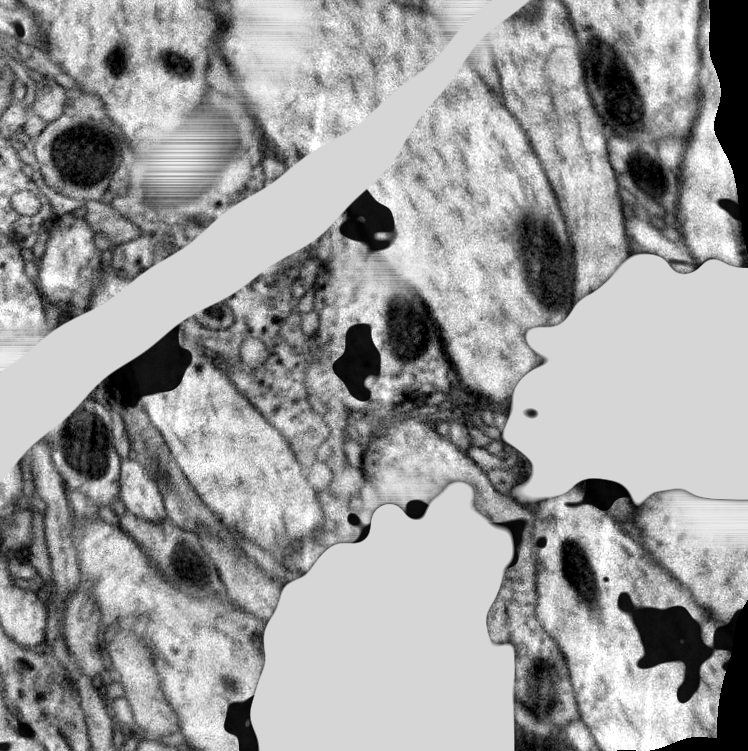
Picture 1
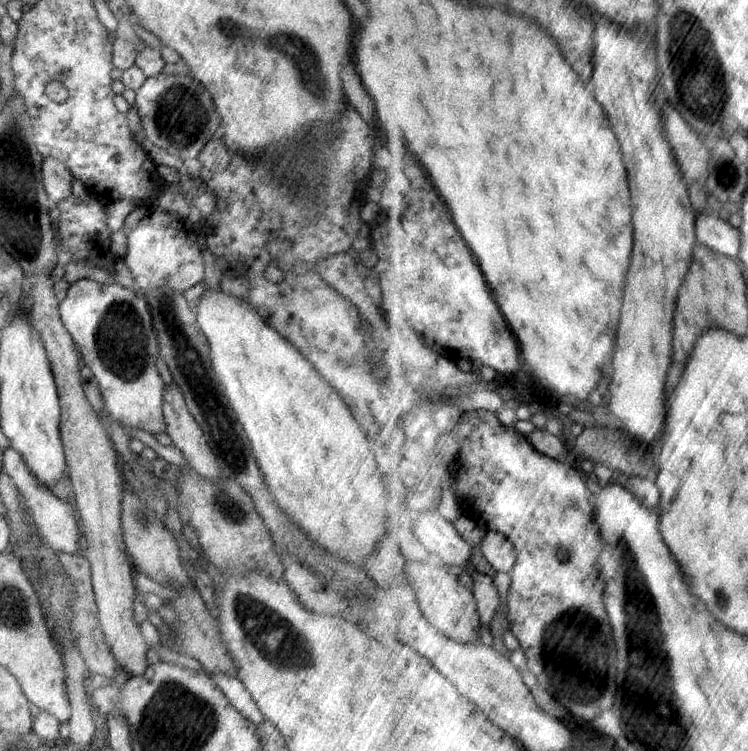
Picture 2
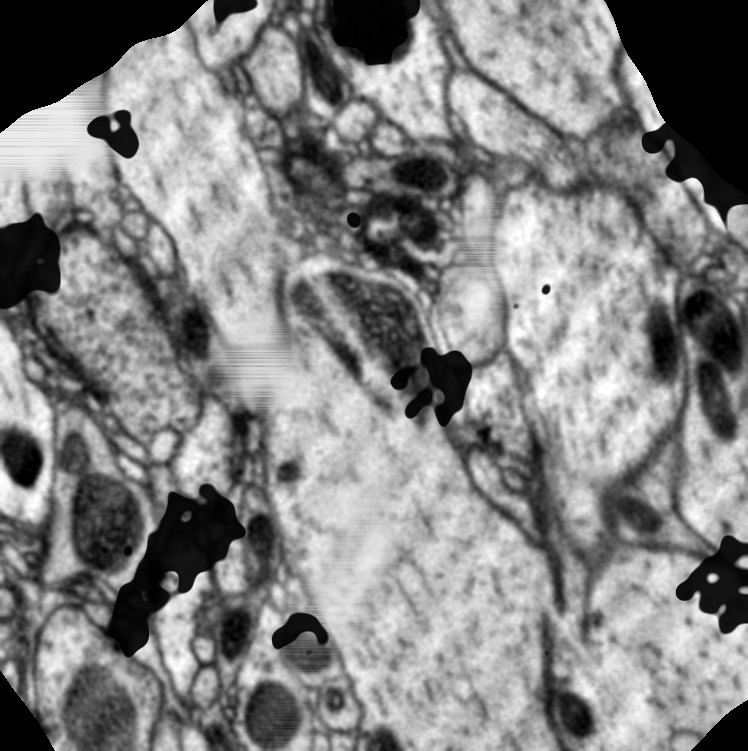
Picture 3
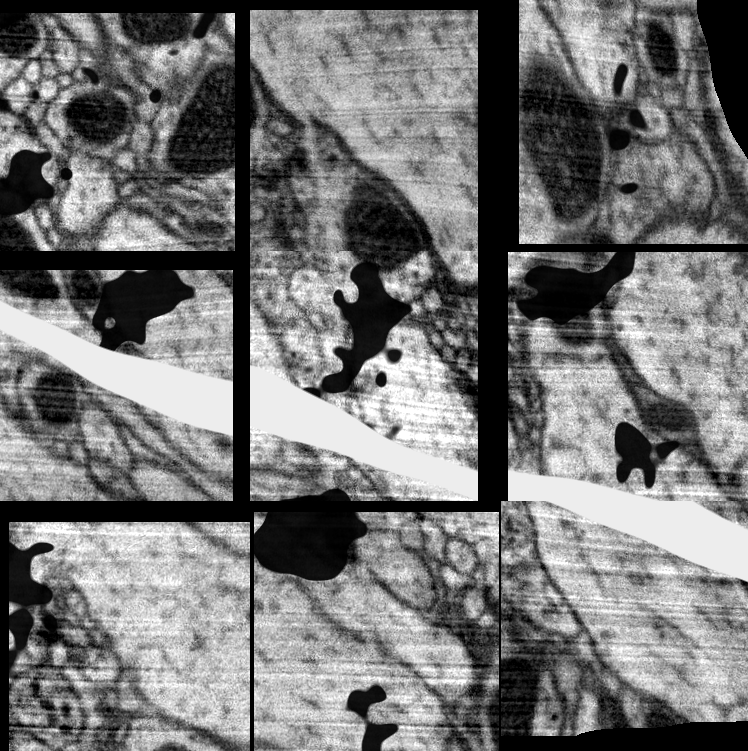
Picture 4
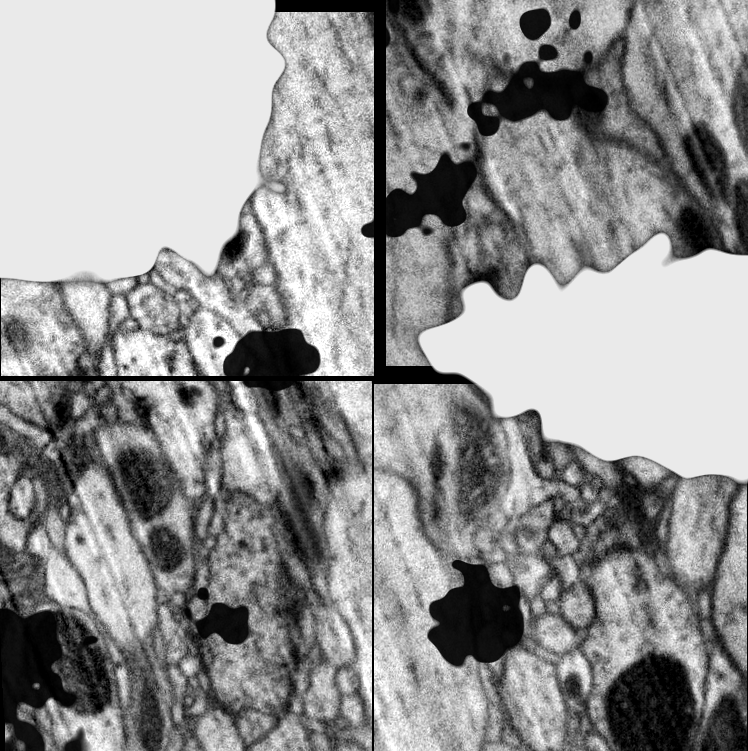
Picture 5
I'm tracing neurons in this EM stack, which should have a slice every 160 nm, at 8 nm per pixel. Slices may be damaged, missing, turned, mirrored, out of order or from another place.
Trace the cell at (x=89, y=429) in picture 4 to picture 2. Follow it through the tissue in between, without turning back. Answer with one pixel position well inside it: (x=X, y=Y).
(x=186, y=435)

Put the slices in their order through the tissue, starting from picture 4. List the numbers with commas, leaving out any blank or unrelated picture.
4, 1, 2, 5, 3

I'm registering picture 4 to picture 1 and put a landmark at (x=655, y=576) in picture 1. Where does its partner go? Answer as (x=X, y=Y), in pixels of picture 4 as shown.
(x=684, y=486)

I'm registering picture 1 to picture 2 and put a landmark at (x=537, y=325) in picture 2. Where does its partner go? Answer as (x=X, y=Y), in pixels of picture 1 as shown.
(x=483, y=369)

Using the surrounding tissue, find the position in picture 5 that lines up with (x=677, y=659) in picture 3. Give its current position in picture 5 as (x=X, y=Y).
(x=531, y=2)

